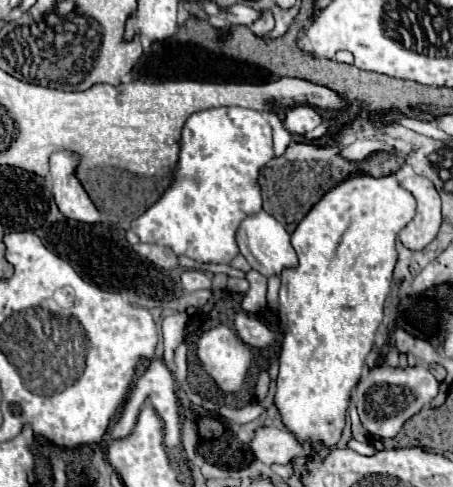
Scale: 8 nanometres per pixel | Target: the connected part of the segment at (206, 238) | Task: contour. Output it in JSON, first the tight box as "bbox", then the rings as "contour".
{"bbox":[131,108,273,264],"contour":[[[211,108],[195,112],[181,134],[181,156],[175,172],[173,186],[147,210],[143,216],[131,222],[131,230],[141,242],[163,244],[173,248],[179,256],[187,256],[201,262],[229,264],[237,254],[235,232],[243,218],[253,216],[261,210],[261,194],[257,186],[259,170],[273,158],[273,136],[267,118],[261,112],[247,108]]]}

